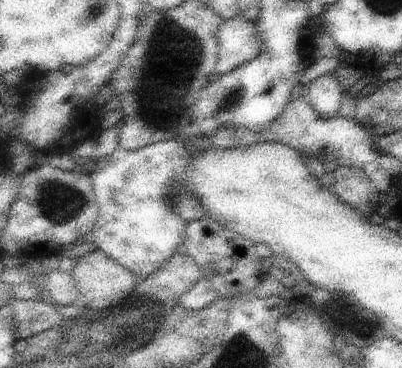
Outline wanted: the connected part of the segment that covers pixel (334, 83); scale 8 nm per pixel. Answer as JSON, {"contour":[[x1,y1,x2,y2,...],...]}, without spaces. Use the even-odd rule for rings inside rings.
{"contour":[[333,72,315,79,307,95,314,111,318,111,324,119,332,119,332,115,339,113,340,101,344,97,344,90]]}

